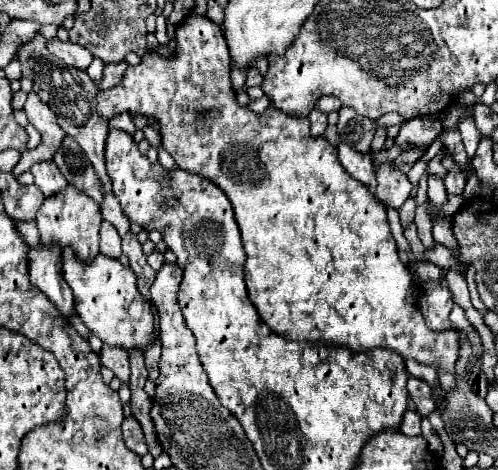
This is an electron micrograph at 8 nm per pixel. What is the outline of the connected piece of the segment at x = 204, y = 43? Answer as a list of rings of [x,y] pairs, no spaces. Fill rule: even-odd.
[[[189,16],[185,18],[185,22],[177,28],[175,32],[175,40],[177,40],[177,56],[173,58],[163,58],[157,52],[147,52],[147,56],[141,60],[139,66],[129,66],[125,70],[123,80],[111,88],[111,90],[103,90],[97,96],[97,112],[103,120],[111,120],[117,114],[123,112],[131,112],[131,114],[143,114],[143,116],[155,116],[159,120],[159,134],[163,140],[163,148],[173,156],[173,160],[177,162],[177,166],[181,170],[199,174],[207,180],[211,180],[213,184],[217,184],[227,196],[229,202],[233,204],[235,210],[235,220],[239,224],[241,230],[241,238],[243,238],[243,248],[245,248],[245,284],[247,284],[247,292],[249,298],[253,300],[259,316],[263,318],[263,322],[279,336],[287,338],[287,340],[311,340],[311,342],[325,342],[325,344],[339,344],[351,350],[371,350],[371,348],[389,348],[395,350],[397,354],[401,354],[405,360],[413,358],[421,364],[433,366],[437,370],[447,370],[453,372],[455,370],[455,360],[459,358],[459,336],[455,330],[447,330],[447,332],[431,332],[425,326],[425,320],[419,312],[419,308],[415,306],[415,298],[419,294],[409,270],[405,264],[401,264],[399,256],[397,256],[397,244],[395,238],[391,234],[389,222],[387,222],[387,212],[383,202],[379,202],[369,188],[351,178],[345,168],[341,166],[339,158],[337,158],[337,148],[331,146],[325,138],[315,138],[311,136],[311,124],[307,118],[291,118],[291,116],[283,116],[283,112],[279,112],[277,108],[267,108],[263,114],[255,114],[249,108],[243,108],[237,104],[235,100],[235,90],[231,86],[231,78],[229,78],[229,70],[231,70],[231,56],[229,56],[229,48],[223,36],[223,28],[213,24],[211,20],[207,20],[207,16]]]

